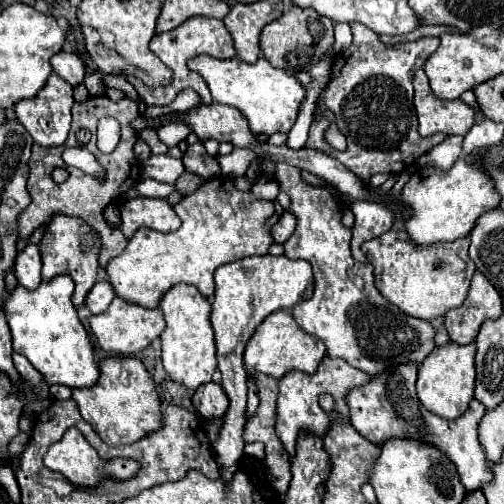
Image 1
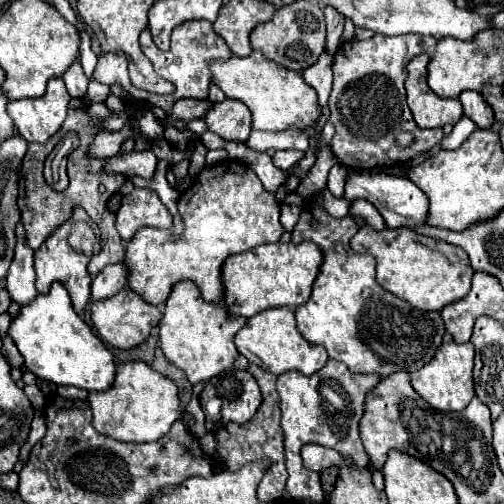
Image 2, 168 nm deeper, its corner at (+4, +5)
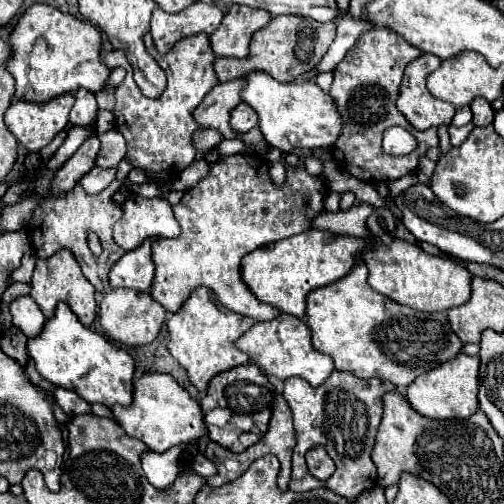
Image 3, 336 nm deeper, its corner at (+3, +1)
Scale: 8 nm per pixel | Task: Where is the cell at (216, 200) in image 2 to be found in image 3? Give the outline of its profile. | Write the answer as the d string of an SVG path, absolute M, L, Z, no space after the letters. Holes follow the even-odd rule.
M238 153L238 155L230 155L230 157L222 157L220 161L210 165L210 171L204 179L198 181L196 187L192 187L190 191L184 193L184 197L180 199L178 205L174 205L174 213L176 213L176 221L182 227L180 237L176 239L158 239L152 245L152 261L156 267L154 279L152 279L152 289L150 295L154 297L154 301L158 301L166 311L174 313L180 309L180 305L186 301L186 297L196 289L196 287L208 287L212 289L212 293L216 295L216 299L232 309L234 313L240 315L248 315L252 319L258 321L268 321L274 319L280 311L276 307L270 307L266 303L260 303L250 289L244 285L244 281L240 279L240 259L266 245L266 243L274 243L274 241L282 241L288 239L292 235L304 233L310 227L310 221L314 215L318 215L324 207L324 197L326 197L326 183L322 177L314 177L308 175L306 169L298 169L294 171L292 167L286 167L286 183L284 187L278 187L270 181L268 175L268 163L264 161L262 155L248 155L248 153Z

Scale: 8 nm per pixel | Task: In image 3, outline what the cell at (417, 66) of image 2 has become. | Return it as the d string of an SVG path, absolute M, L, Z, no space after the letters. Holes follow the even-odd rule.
M422 53L418 59L408 63L404 71L404 79L400 85L400 97L398 97L398 109L406 115L410 125L418 131L426 131L430 127L450 125L452 117L456 115L454 105L434 99L426 89L428 75L440 67L440 59Z

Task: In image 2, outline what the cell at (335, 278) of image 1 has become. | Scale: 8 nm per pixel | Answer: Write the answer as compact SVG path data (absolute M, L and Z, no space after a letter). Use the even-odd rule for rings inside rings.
M307 205L307 209L301 213L301 219L297 221L297 225L293 229L291 241L293 243L301 243L305 239L315 241L323 249L325 259L323 259L321 271L313 283L313 293L311 293L309 301L295 309L297 327L309 343L325 347L331 359L345 363L353 373L377 373L381 377L387 377L389 373L395 373L395 371L413 373L417 369L421 369L423 365L427 365L433 359L435 351L441 347L443 335L445 335L443 319L437 311L429 311L429 313L419 311L417 313L417 309L409 307L409 303L405 303L399 297L395 297L393 293L385 291L375 281L373 257L355 253L351 249L349 241L355 233L357 233L357 225L349 217L335 219L329 213L325 213L325 209L321 209L321 207L313 209L313 205Z

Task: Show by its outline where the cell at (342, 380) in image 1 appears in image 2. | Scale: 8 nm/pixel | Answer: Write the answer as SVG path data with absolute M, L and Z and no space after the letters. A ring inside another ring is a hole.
M329 359L327 365L313 373L313 375L303 375L297 371L287 371L279 375L277 379L277 391L281 395L281 427L285 433L285 455L287 455L287 493L295 499L313 499L313 501L323 501L323 489L319 481L319 473L309 473L303 467L301 461L301 447L305 443L319 443L323 447L335 449L349 465L353 467L367 467L369 457L363 449L361 437L359 437L359 421L365 413L365 395L377 385L381 377L377 373L369 375L359 375L351 373L341 361Z

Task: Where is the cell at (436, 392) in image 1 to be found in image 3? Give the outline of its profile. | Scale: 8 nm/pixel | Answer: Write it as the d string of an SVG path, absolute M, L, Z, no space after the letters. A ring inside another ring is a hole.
M458 353L458 357L438 365L430 373L422 373L406 389L410 405L430 419L466 419L474 415L478 409L478 365L478 357Z

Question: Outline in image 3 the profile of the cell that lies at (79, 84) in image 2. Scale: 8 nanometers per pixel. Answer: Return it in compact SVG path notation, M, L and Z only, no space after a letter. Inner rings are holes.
M80 87L74 93L74 97L76 97L76 103L74 103L72 111L70 111L70 123L72 125L90 125L90 123L94 123L96 111L98 111L94 95L88 89Z

